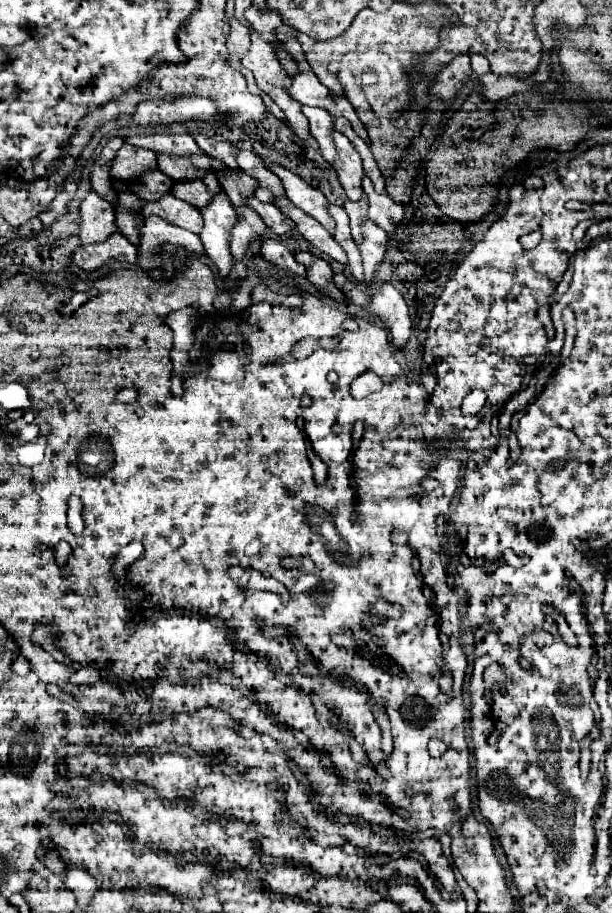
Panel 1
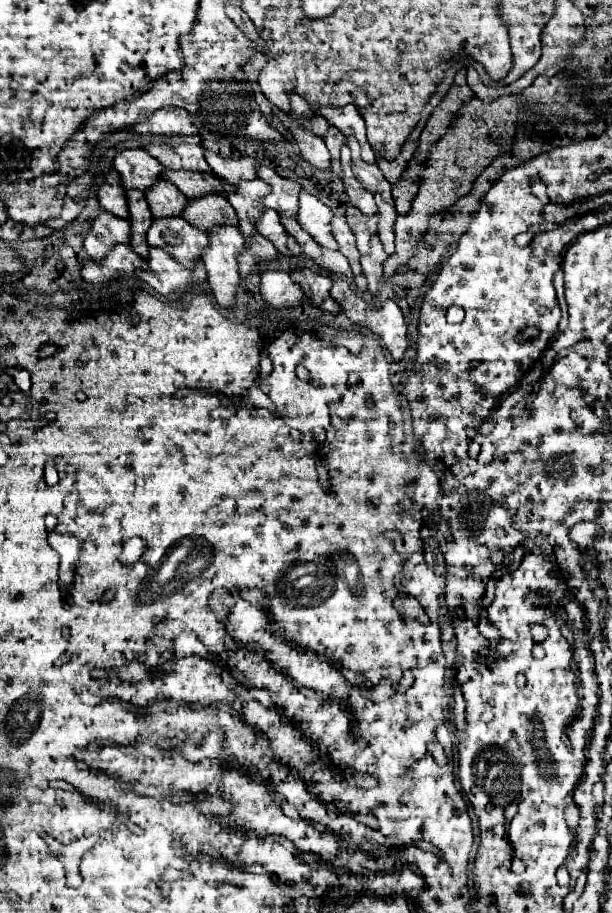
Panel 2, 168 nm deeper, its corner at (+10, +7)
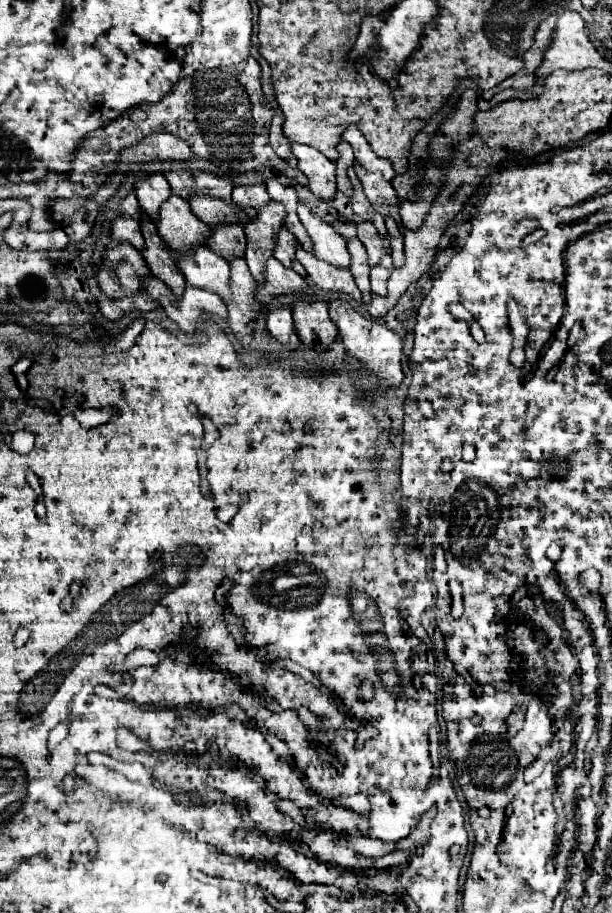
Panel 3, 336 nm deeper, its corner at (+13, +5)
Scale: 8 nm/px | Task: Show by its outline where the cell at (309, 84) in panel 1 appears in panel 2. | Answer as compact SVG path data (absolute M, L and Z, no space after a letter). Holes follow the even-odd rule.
M347 104L343 108L333 108L333 106L317 106L315 110L319 116L323 116L329 124L333 124L335 128L339 128L345 136L355 136L361 144L363 150L363 160L367 162L375 162L375 152L371 148L371 144L365 138L365 122L361 118L361 114L357 112L357 108L353 104Z

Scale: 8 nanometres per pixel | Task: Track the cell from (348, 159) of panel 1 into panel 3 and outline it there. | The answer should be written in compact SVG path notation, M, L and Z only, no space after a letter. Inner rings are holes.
M350 168L348 170L348 178L350 178L350 182L352 182L352 186L354 186L354 196L352 196L352 208L354 208L354 212L364 220L364 222L372 222L376 228L378 228L378 232L382 234L382 236L386 236L388 232L386 232L386 224L384 224L384 218L370 206L370 202L368 202L368 198L364 196L364 190L362 190L362 184L358 182L358 176L356 176L356 172Z

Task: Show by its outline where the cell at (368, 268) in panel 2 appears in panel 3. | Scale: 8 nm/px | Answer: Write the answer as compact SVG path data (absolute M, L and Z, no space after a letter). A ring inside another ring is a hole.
M386 254L386 256L382 258L382 262L370 270L372 292L376 292L378 296L386 296L386 280L388 280L388 276L392 274L392 270L394 270L392 258Z

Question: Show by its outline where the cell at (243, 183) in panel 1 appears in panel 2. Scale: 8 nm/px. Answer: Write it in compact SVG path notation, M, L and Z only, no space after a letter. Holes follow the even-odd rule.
M255 178L255 180L243 180L243 184L237 184L235 192L227 194L229 204L235 208L239 216L239 228L241 228L241 234L247 238L247 242L249 242L249 236L255 232L255 220L263 212L261 198L269 194L269 190L271 188L263 180Z

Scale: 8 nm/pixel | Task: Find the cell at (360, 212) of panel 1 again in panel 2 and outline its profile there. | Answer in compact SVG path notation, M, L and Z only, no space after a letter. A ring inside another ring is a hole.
M351 204L347 206L345 218L347 218L349 228L355 232L359 252L361 254L369 254L369 240L371 240L371 236L377 230L377 218L375 216L365 216L359 208L355 208Z

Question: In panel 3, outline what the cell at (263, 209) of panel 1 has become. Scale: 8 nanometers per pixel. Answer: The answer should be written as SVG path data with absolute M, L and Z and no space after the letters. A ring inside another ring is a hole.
M282 228L276 240L276 248L274 248L274 258L278 258L286 268L292 268L292 260L294 260L294 250L298 248L298 240L296 236L288 230Z

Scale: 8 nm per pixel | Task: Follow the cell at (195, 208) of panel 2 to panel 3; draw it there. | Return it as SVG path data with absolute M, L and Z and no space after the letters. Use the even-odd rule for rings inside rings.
M240 224L214 226L214 232L208 240L208 246L216 254L222 254L222 258L226 258L228 262L230 262L230 254L238 254L238 258L242 258L244 248L246 248L244 228Z

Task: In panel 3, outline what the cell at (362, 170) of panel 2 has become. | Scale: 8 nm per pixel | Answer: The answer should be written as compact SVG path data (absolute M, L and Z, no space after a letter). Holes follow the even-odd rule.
M354 164L354 170L364 186L364 192L370 200L370 204L374 206L374 210L382 216L392 216L396 222L400 222L400 216L398 216L398 206L400 206L400 200L392 188L390 182L386 182L382 178L382 174L378 172L366 172L360 164Z

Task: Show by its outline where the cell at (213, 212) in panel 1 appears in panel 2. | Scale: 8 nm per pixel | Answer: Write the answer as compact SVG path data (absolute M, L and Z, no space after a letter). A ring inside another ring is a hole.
M217 224L207 230L209 244L203 250L203 262L207 268L207 282L213 288L213 296L219 306L231 308L235 304L235 292L239 286L239 270L237 270L237 254L245 246L245 238L241 236L237 226Z

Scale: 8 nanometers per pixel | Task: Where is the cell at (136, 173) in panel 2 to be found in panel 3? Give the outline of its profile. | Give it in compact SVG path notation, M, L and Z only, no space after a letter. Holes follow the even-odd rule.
M162 174L144 176L136 184L136 198L138 198L142 210L146 210L146 214L150 214L152 222L156 222L158 206L162 206L162 202L166 202L166 198L170 198L170 184Z

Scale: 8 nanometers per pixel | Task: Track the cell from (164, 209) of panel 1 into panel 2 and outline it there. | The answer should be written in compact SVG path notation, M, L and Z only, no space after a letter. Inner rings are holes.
M181 216L155 218L147 232L149 246L159 246L177 258L185 268L193 266L201 258L201 250L207 246L207 234L191 226Z

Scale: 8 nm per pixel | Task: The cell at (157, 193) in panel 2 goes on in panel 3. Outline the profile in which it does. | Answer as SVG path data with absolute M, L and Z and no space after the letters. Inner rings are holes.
M170 196L162 204L156 228L160 238L170 242L174 250L186 250L186 246L194 246L194 242L202 242L202 246L206 246L206 234L210 234L210 226L198 220L188 202L178 196Z

